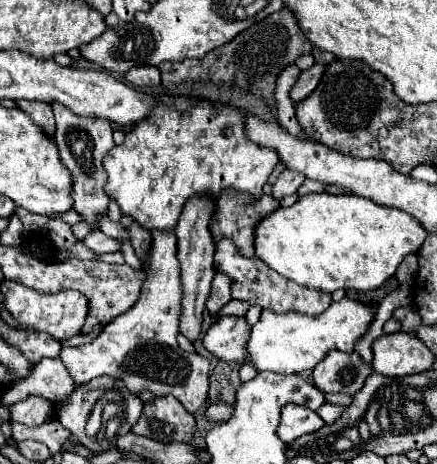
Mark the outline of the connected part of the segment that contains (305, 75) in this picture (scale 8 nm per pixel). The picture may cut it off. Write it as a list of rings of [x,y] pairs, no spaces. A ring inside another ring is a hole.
[[[315,63],[311,69],[301,71],[297,83],[295,83],[293,89],[291,89],[291,101],[293,101],[293,103],[299,103],[299,101],[303,101],[305,97],[309,97],[309,95],[313,93],[313,89],[317,87],[317,83],[319,83],[319,79],[321,79],[321,75],[323,75],[323,69],[325,69],[323,65]]]

